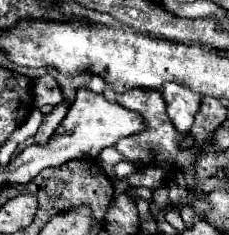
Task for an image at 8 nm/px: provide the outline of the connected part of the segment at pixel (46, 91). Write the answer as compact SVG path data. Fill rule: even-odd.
M45 74L34 81L34 103L36 106L57 105L63 100L60 86L49 74Z

